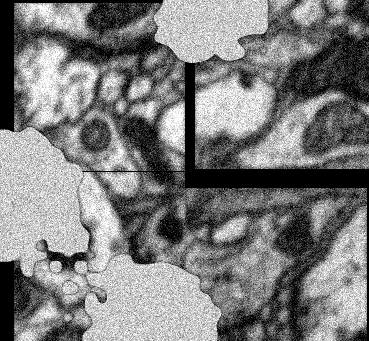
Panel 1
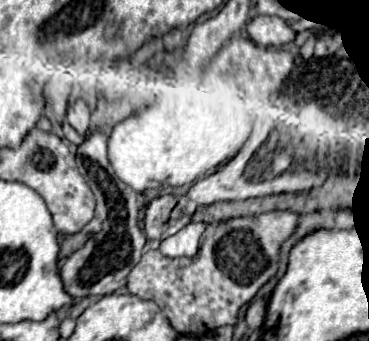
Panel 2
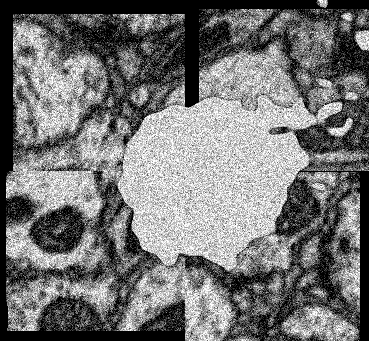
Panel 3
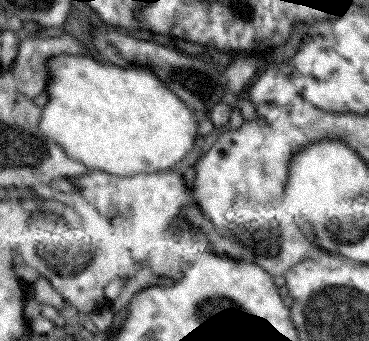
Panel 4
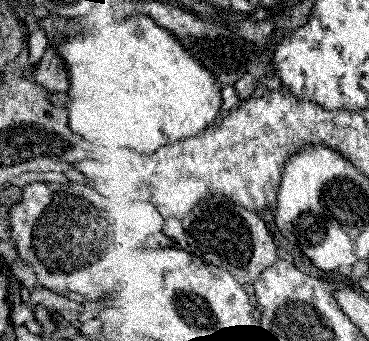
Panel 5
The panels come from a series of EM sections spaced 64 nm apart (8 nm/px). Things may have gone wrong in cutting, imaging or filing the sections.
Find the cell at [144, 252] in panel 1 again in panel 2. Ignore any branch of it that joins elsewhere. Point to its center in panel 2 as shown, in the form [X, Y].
[97, 268]

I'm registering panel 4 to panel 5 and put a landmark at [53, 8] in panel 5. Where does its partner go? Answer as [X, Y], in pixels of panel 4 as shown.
[25, 15]

